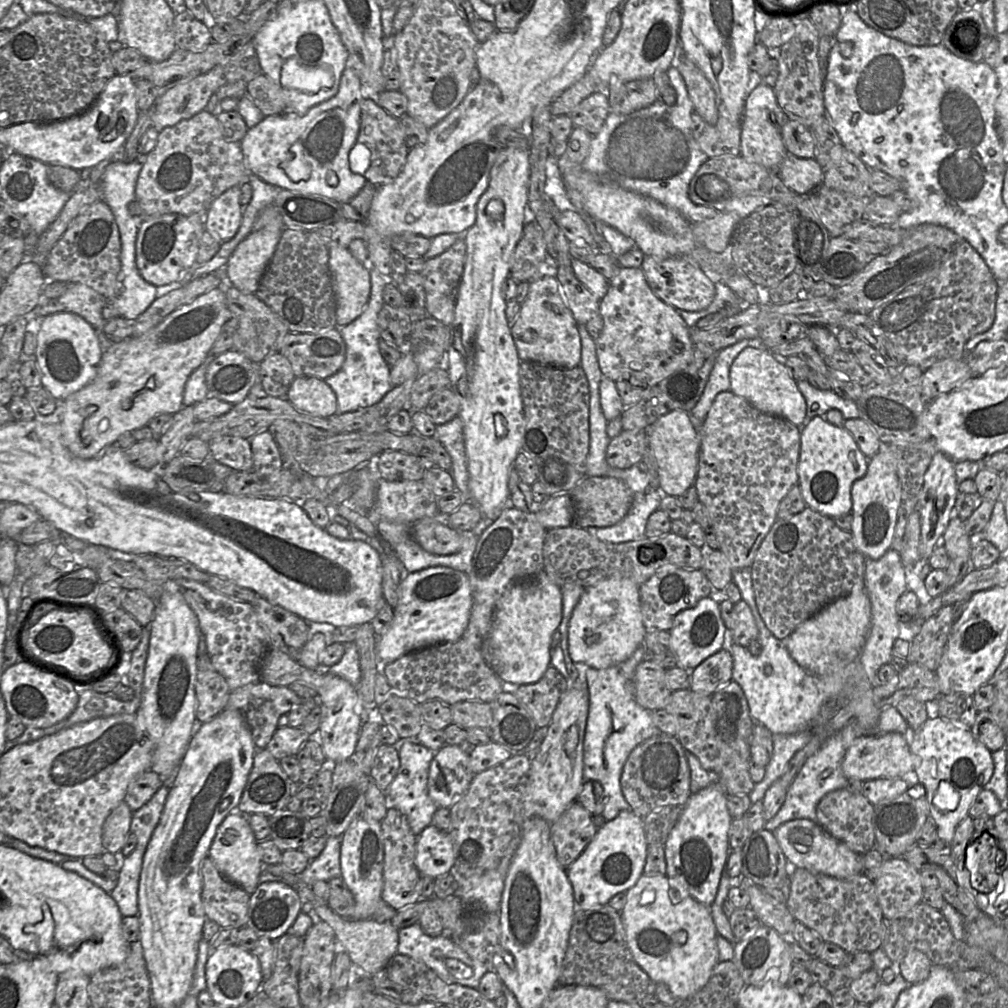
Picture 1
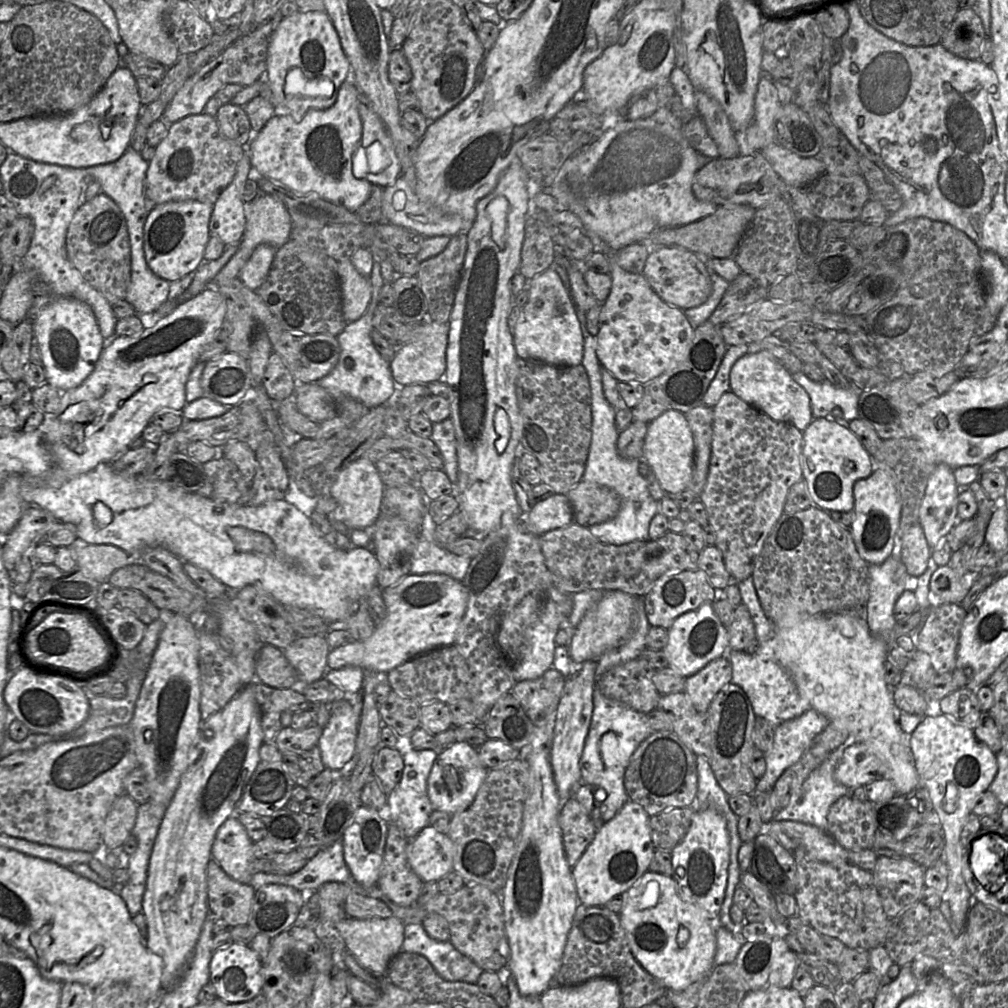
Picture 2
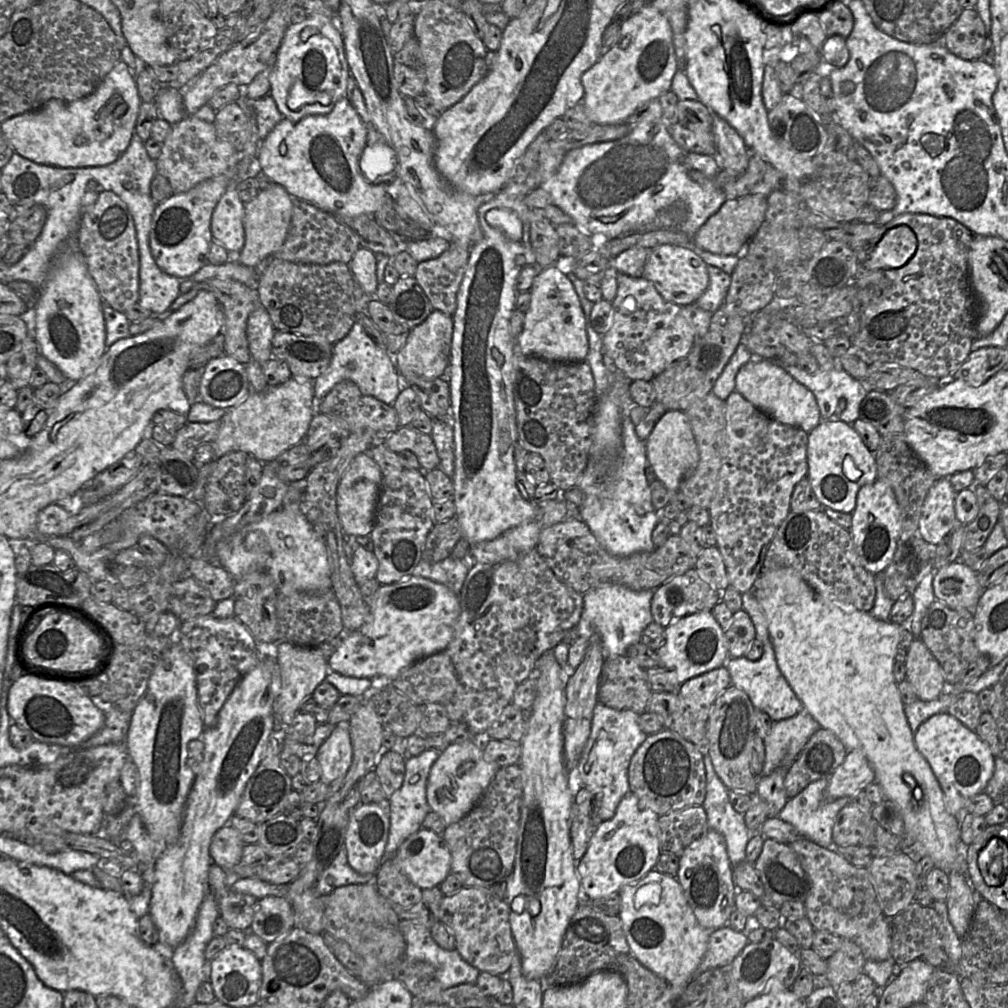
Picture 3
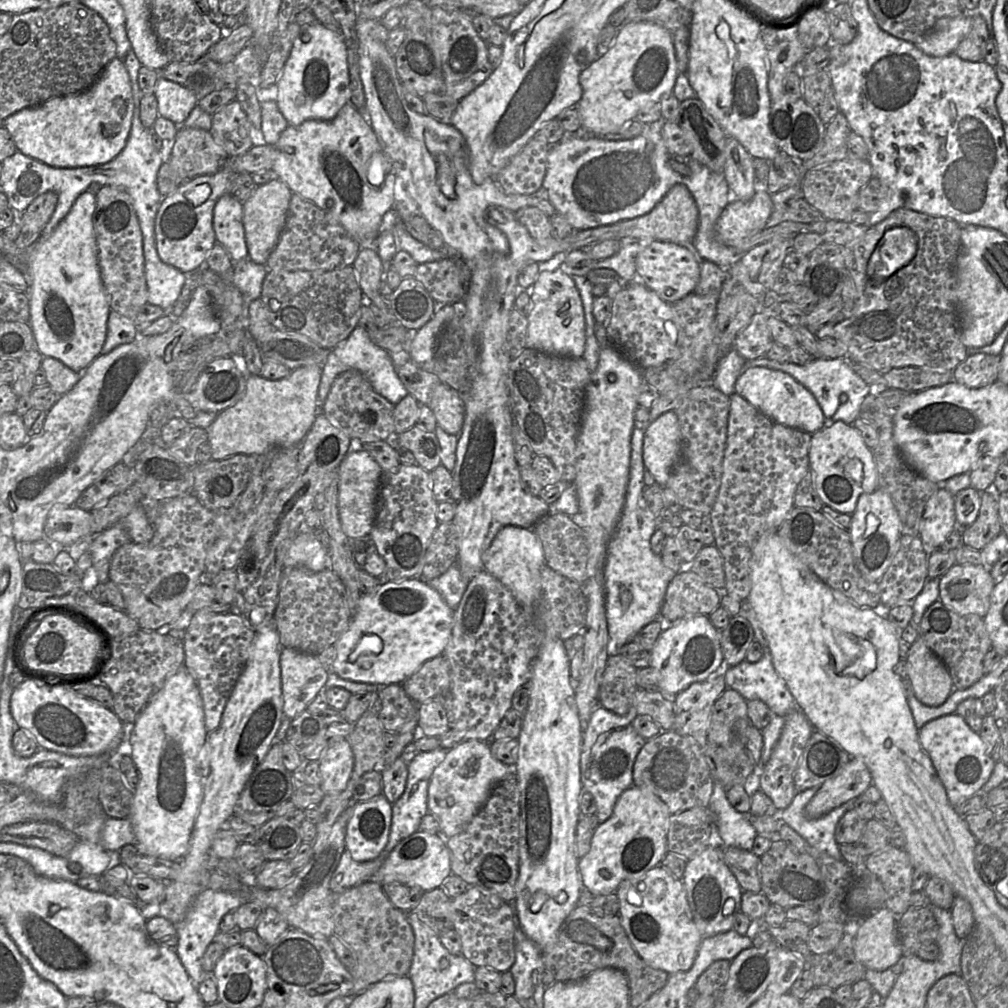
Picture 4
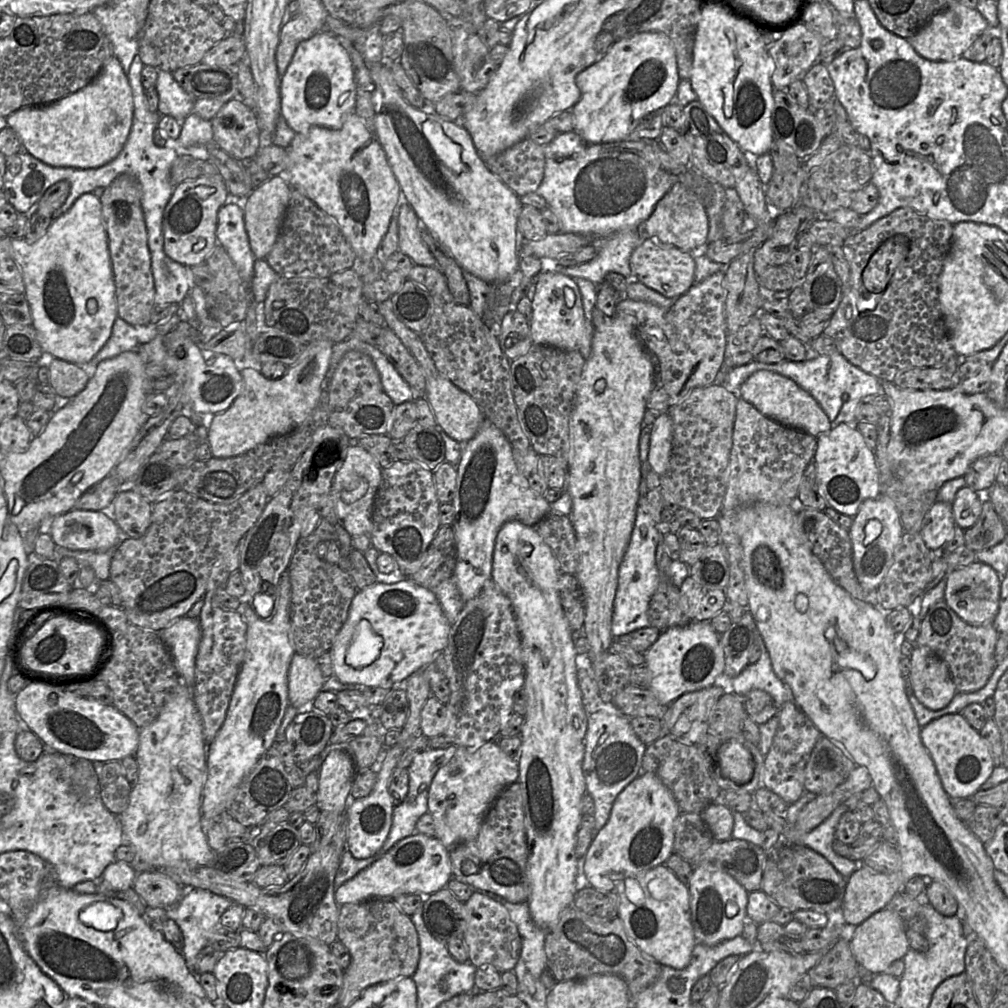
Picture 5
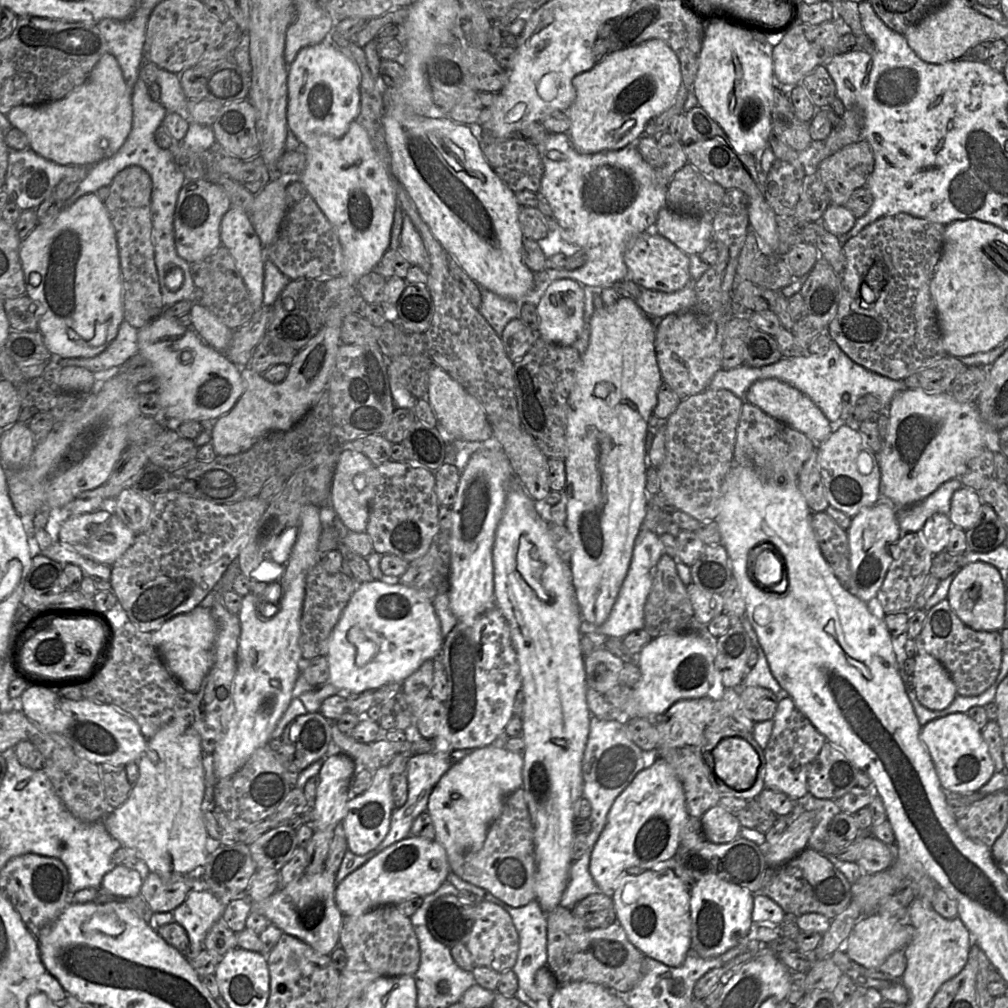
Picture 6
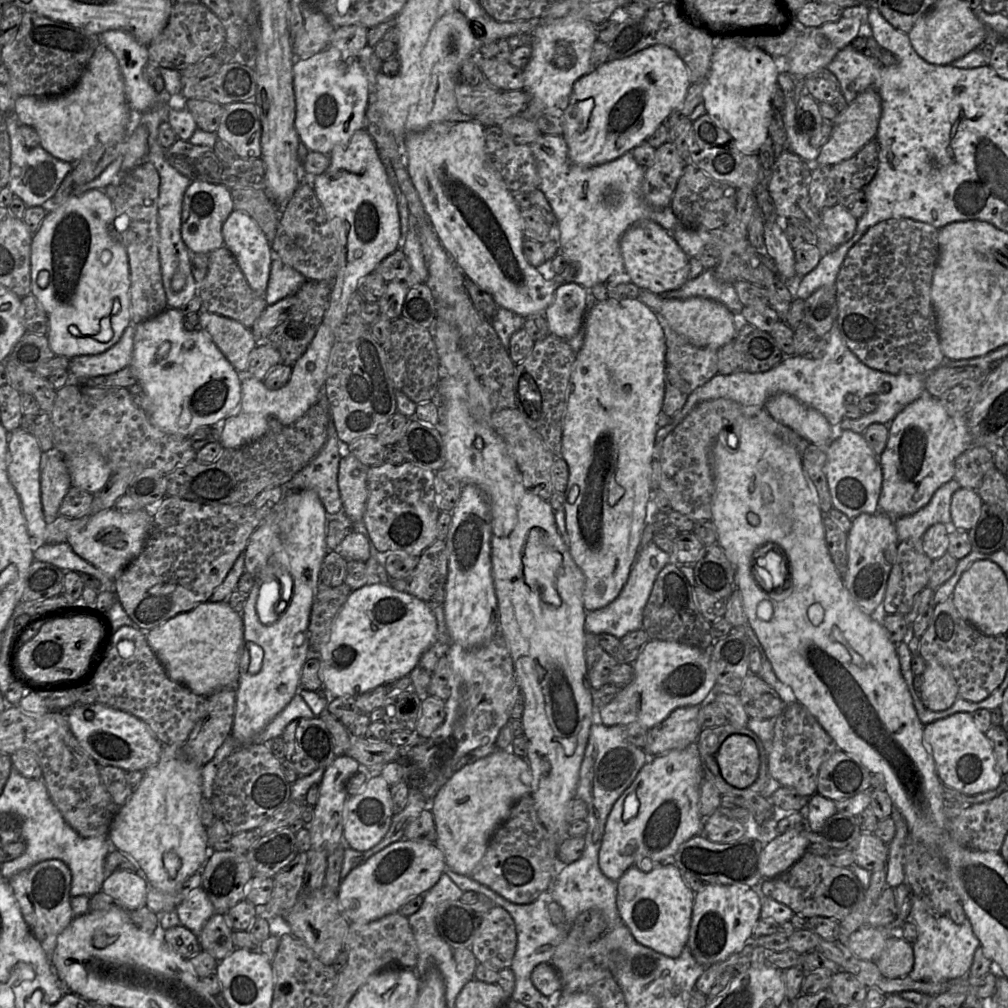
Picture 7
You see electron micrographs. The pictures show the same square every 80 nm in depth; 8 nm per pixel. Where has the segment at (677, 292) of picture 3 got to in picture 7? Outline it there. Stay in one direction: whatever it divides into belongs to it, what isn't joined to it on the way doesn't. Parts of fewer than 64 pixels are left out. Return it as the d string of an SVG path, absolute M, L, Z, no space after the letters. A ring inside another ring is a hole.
M644 220L630 227L620 239L620 250L630 282L640 289L662 294L677 290L689 280L688 256L660 224Z

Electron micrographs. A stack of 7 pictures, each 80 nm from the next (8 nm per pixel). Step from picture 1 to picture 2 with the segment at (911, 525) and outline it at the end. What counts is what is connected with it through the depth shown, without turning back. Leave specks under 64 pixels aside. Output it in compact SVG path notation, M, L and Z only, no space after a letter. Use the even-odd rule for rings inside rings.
M915 523L903 534L901 561L910 576L920 577L928 568L932 549L928 545L923 528Z

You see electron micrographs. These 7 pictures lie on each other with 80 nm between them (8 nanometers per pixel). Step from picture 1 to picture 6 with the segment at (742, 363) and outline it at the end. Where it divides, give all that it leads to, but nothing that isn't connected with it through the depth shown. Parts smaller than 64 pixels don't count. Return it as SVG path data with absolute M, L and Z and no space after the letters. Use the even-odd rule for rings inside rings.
M762 379L751 385L746 394L746 402L754 404L771 417L802 432L815 444L825 441L831 431L831 422L822 410L797 388L777 379Z

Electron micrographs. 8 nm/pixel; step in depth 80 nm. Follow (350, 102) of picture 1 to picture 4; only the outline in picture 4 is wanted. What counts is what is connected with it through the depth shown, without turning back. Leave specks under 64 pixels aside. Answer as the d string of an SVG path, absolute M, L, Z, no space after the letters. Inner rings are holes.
M346 103L331 120L308 119L297 126L289 124L281 133L275 149L276 158L271 170L277 174L278 179L285 182L293 193L299 194L331 214L361 248L377 248L377 237L383 216L392 208L395 201L396 175L392 171L386 172L380 185L374 185L369 181L368 167L372 156L383 151L383 147L365 115L351 103Z

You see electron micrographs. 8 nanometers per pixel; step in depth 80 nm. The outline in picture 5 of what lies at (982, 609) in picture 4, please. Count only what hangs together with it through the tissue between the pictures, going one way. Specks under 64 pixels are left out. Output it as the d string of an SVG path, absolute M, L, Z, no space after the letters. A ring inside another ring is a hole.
M974 561L948 573L944 601L971 625L993 625L999 611L1002 578L990 565Z

